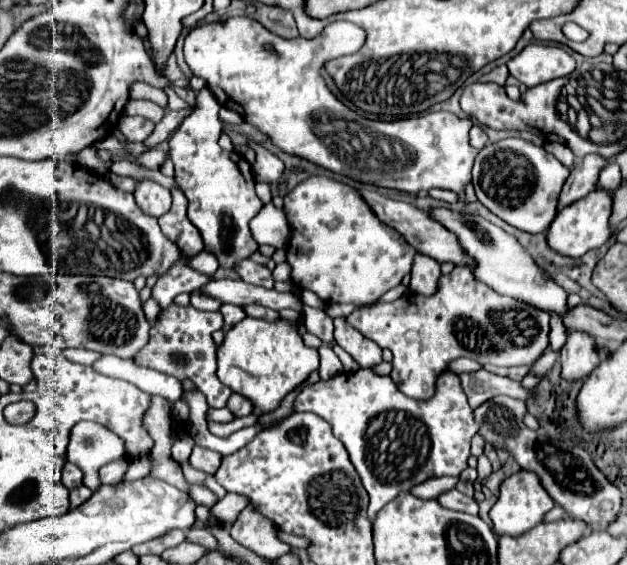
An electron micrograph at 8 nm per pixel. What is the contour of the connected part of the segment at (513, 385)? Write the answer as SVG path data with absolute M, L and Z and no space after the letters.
M479 370L473 374L461 374L459 378L461 378L463 390L465 390L473 410L499 394L507 394L507 396L519 398L519 400L529 400L535 394L535 390L523 388L521 382L491 374L487 370Z

